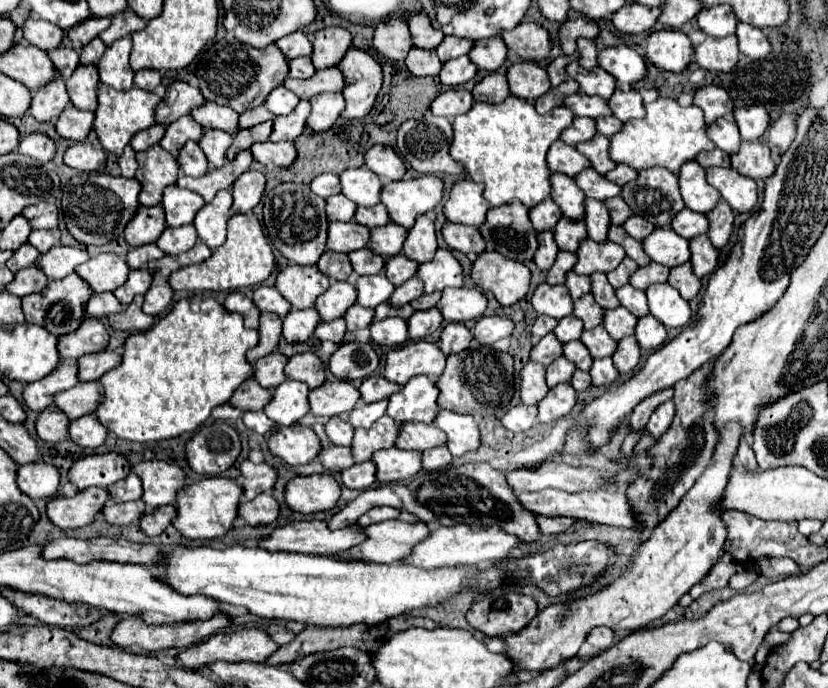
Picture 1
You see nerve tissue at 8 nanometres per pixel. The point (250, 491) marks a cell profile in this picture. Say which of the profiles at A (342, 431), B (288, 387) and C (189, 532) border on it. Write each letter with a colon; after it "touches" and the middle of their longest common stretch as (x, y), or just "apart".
A: apart
B: apart
C: touches (242, 489)

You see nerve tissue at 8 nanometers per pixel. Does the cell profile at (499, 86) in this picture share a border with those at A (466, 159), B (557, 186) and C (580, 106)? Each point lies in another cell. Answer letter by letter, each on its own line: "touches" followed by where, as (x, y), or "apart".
A: touches (490, 102)
B: apart
C: apart

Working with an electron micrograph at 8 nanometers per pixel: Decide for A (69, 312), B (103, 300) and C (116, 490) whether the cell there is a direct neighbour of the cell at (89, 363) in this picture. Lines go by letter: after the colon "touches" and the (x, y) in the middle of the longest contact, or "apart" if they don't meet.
A: apart
B: apart
C: apart

